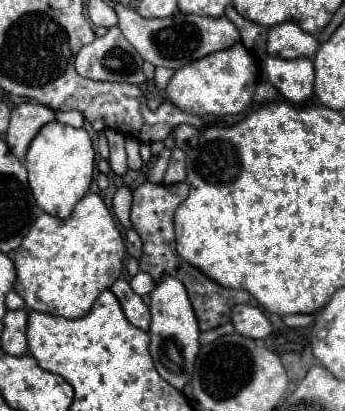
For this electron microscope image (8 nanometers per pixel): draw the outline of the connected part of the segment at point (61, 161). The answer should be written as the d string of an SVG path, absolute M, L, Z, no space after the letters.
M58 121L46 123L28 147L24 165L28 169L28 181L36 205L46 213L66 219L74 205L88 193L94 173L94 145L84 127L76 129Z

